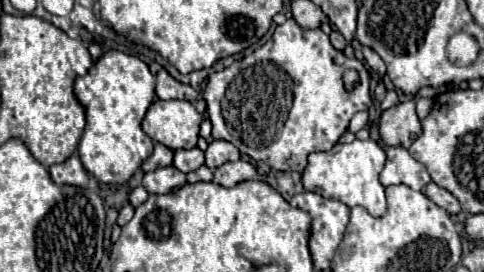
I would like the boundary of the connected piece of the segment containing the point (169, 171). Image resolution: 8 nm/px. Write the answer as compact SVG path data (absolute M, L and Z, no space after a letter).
M164 166L152 172L144 174L142 186L150 192L150 194L164 194L164 192L172 192L172 188L180 188L186 184L186 174L180 172L174 166Z

